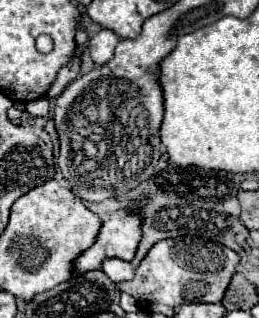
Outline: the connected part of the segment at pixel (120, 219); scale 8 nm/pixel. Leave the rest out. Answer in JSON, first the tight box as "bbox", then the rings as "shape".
{"bbox":[73,207,143,275],"shape":[[[131,207],[111,213],[111,217],[103,221],[93,247],[83,251],[77,257],[77,263],[73,263],[73,273],[83,275],[85,271],[101,269],[101,263],[107,257],[131,261],[137,251],[137,243],[141,241],[141,223],[143,219]]]}

